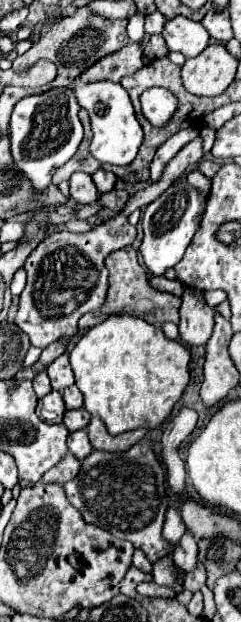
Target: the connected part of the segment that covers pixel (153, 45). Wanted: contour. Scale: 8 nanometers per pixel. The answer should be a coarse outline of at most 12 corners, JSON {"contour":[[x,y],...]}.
{"contour":[[154,34],[144,56],[148,60],[168,56],[166,40]]}

